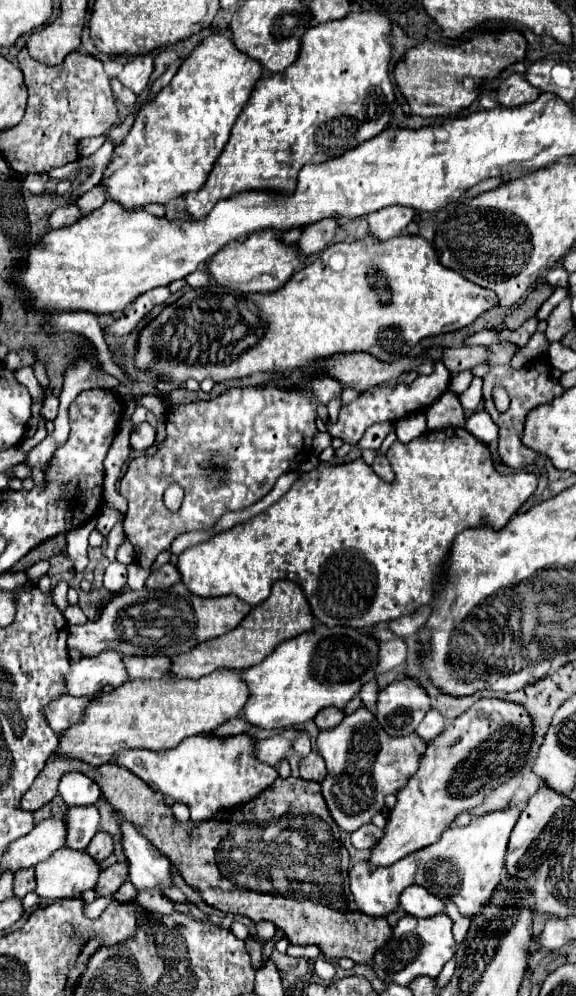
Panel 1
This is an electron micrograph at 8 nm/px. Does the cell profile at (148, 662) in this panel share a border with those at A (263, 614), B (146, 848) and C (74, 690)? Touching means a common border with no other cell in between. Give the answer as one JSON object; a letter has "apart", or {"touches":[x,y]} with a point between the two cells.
{"A":{"touches":[170,666]},"B":"apart","C":{"touches":[124,667]}}

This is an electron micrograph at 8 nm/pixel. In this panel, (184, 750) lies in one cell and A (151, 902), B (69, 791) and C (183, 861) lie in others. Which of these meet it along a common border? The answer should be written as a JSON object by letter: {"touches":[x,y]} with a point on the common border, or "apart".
{"A":"apart","B":"apart","C":{"touches":[235,806]}}

